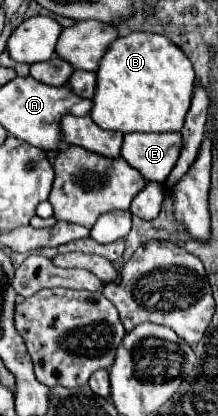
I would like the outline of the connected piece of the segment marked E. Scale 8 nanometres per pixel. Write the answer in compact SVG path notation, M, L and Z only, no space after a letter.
M127 133L121 157L141 171L147 181L165 183L183 147L179 133Z

